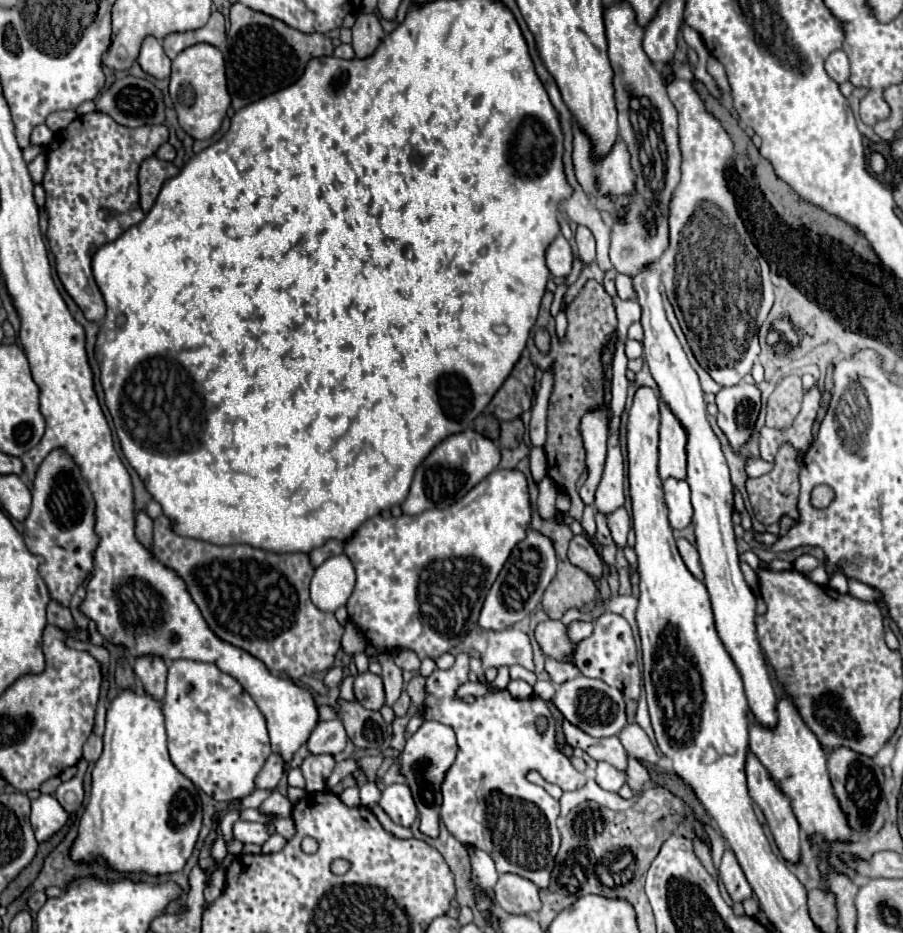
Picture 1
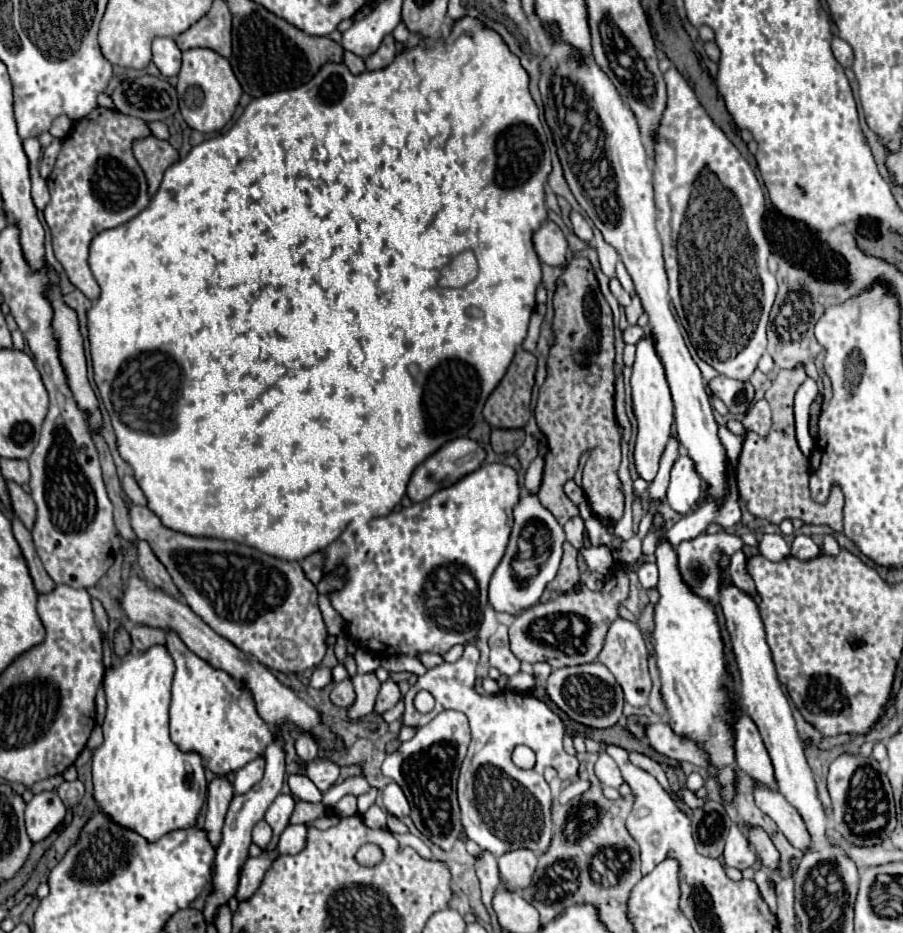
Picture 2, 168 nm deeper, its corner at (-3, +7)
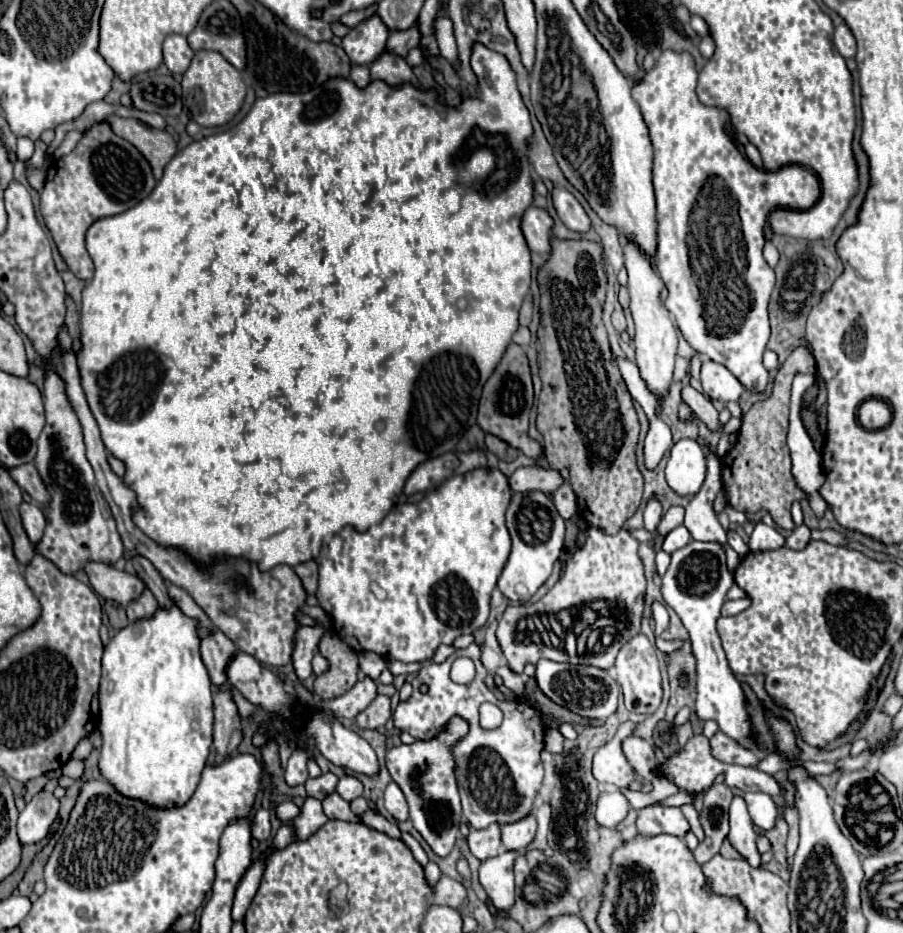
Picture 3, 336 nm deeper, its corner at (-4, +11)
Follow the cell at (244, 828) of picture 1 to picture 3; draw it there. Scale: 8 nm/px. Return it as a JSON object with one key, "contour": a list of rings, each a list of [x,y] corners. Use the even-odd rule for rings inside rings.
{"contour":[[[257,807],[255,815],[253,815],[253,823],[251,823],[251,835],[257,839],[257,841],[267,841],[269,835],[271,835],[271,823],[269,823],[269,809],[263,809],[263,807]]]}

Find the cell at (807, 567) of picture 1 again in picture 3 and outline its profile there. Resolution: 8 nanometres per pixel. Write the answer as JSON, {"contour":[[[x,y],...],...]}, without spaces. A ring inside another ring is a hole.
{"contour":[[[801,525],[787,537],[787,547],[801,551],[809,545],[809,541],[811,541],[811,531],[809,531],[807,525]]]}

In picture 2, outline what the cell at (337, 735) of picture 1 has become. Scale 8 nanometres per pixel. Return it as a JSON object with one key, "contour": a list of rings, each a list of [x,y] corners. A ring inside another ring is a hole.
{"contour":[[[302,733],[298,739],[296,739],[296,755],[304,761],[304,763],[310,763],[312,759],[316,759],[318,755],[318,743],[314,741],[314,737],[310,733]]]}

